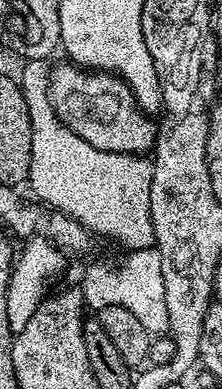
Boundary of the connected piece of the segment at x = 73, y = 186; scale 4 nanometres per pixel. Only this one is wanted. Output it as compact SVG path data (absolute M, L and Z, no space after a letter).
M31 59L22 64L19 84L27 99L27 111L31 115L31 171L27 182L33 188L32 196L48 208L66 213L75 219L94 238L106 237L109 241L118 241L126 250L154 248L153 225L151 219L151 183L153 162L148 156L136 153L116 153L99 151L91 147L75 131L63 124L55 115L49 98L50 62L46 59Z

